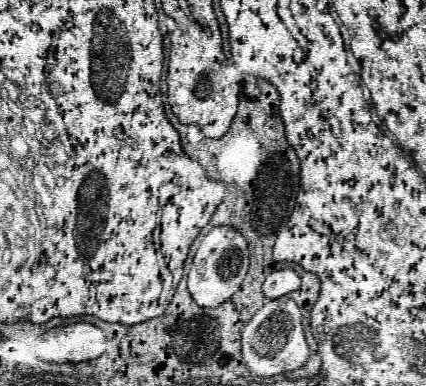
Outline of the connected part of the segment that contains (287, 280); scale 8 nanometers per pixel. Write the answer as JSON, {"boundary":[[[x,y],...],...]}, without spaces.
{"boundary":[[[281,267],[267,275],[267,279],[263,283],[263,293],[269,299],[279,299],[279,297],[289,295],[295,289],[299,289],[299,285],[301,285],[299,273],[293,271],[291,267]]]}

